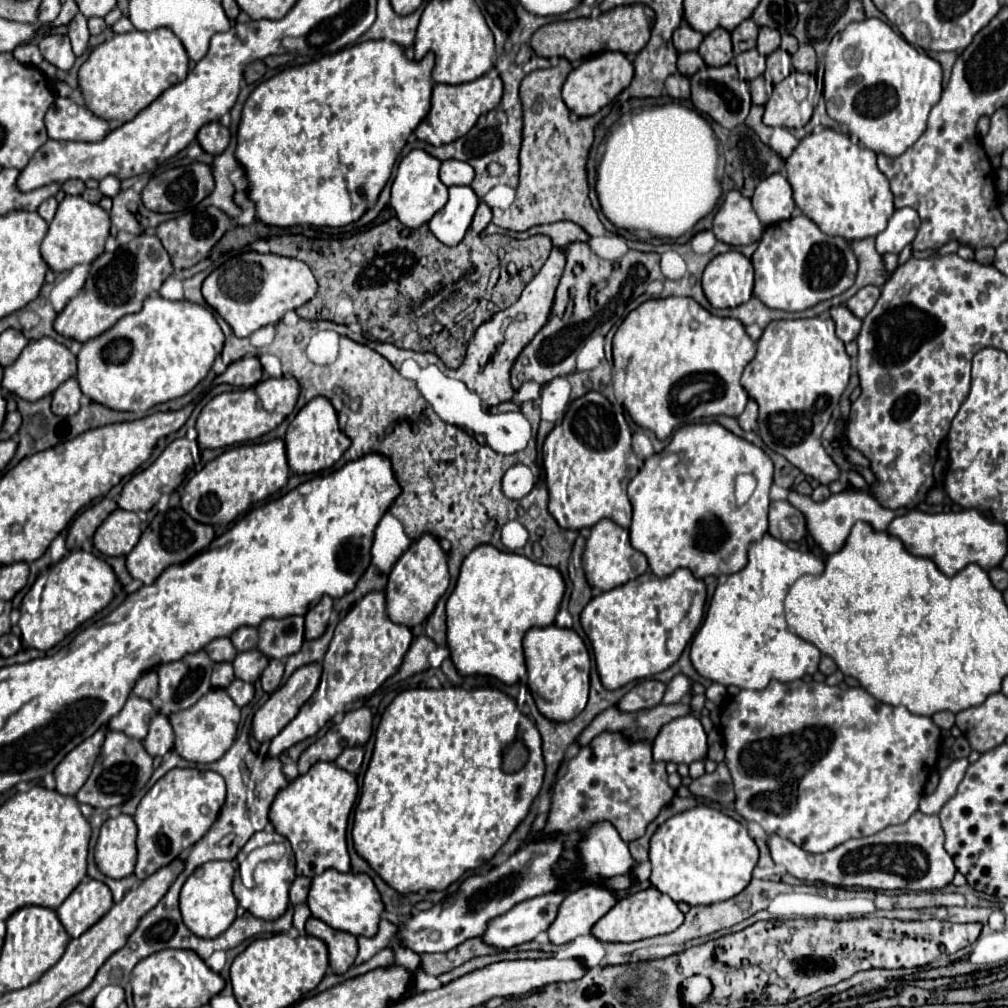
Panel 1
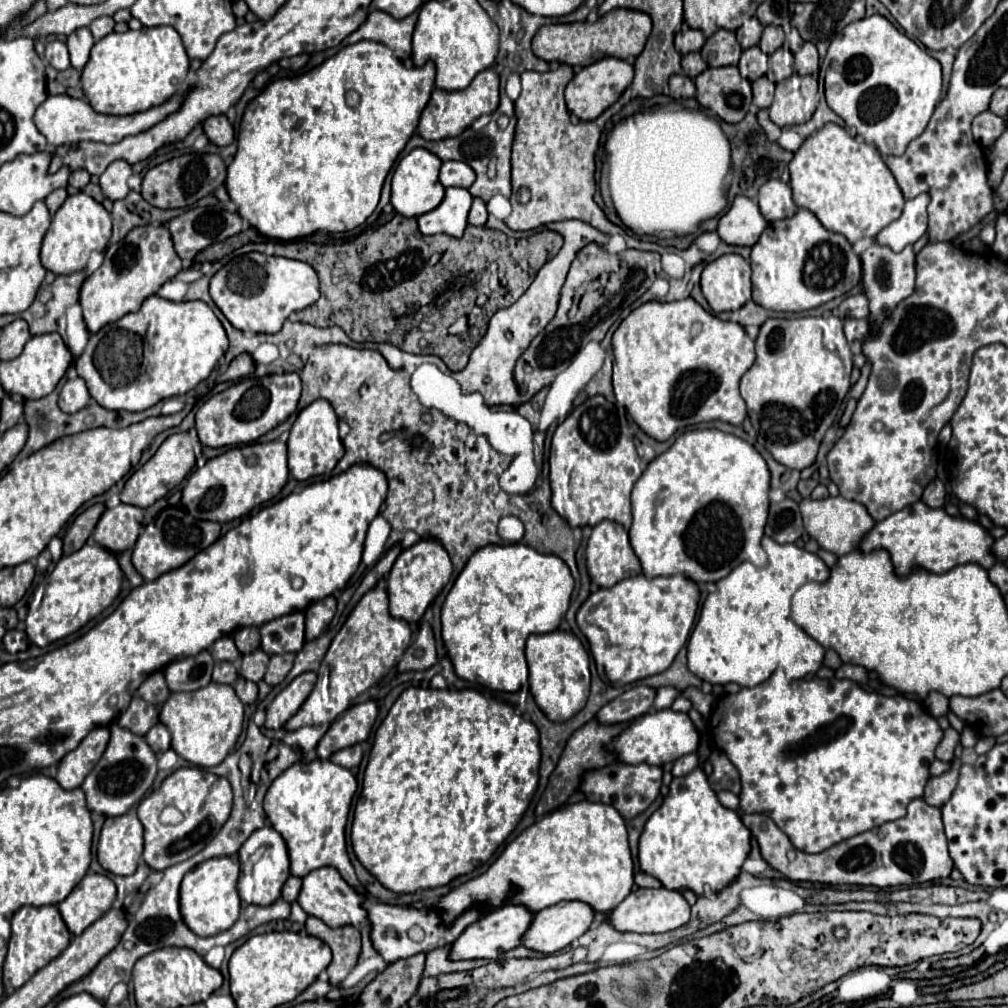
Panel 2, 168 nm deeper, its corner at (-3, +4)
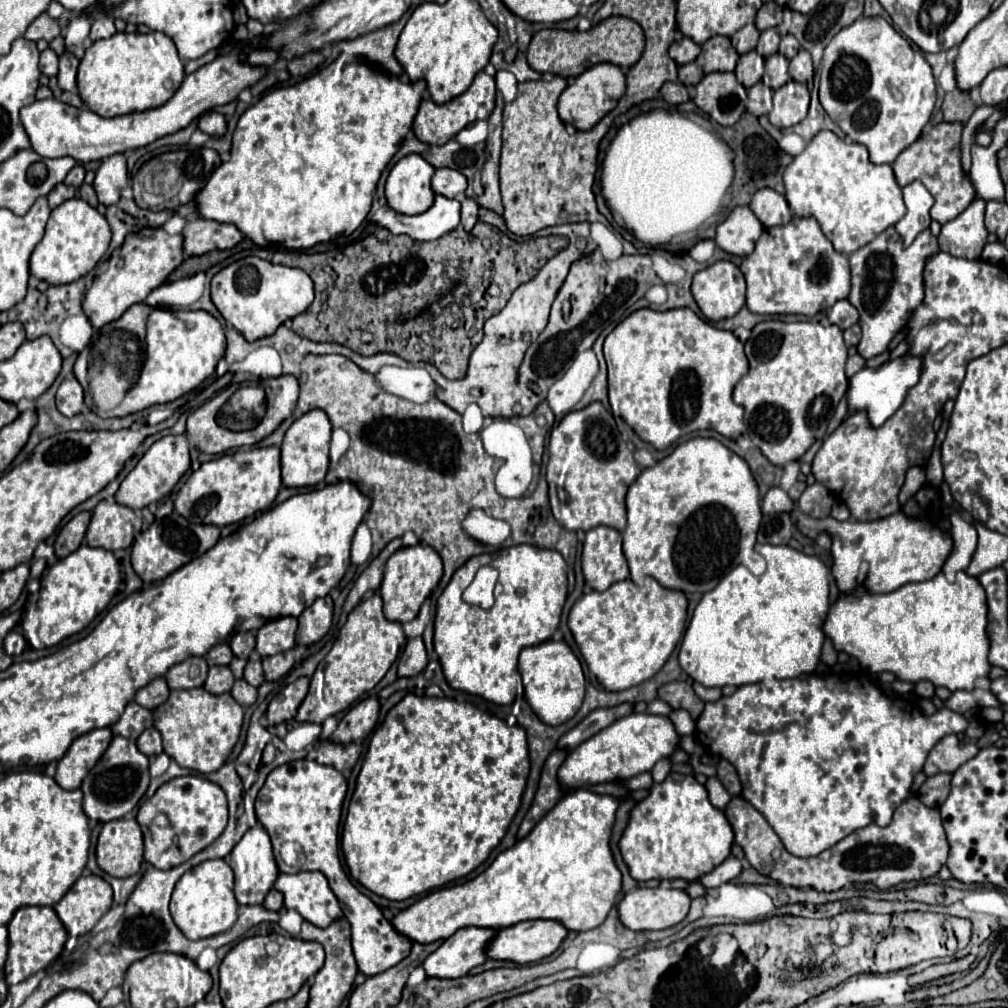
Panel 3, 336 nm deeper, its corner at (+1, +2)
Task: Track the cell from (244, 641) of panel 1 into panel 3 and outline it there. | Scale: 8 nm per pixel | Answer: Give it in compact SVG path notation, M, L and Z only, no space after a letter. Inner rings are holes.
M244 631L244 633L236 633L230 641L230 647L234 651L236 657L240 659L248 659L250 653L254 651L256 647L256 635L252 631Z

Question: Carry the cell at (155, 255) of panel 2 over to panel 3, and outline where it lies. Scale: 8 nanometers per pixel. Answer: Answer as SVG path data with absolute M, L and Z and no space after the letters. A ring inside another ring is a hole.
M146 227L138 233L130 233L122 247L108 259L108 267L94 279L92 287L86 291L82 307L88 321L96 329L110 321L116 321L126 309L130 309L134 303L142 303L152 289L162 285L182 261L184 253L180 235L170 235L162 227Z

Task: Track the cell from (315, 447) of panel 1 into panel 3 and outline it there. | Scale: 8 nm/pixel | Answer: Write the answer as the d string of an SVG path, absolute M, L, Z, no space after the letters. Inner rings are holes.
M312 409L296 419L284 435L282 443L282 483L284 487L308 487L324 481L330 465L332 425L322 409Z

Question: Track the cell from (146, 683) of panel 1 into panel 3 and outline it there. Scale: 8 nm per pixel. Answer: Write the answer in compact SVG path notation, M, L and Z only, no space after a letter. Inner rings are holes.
M158 677L158 679L150 681L150 685L142 687L136 693L134 701L146 709L156 709L158 705L162 705L168 699L168 695L170 695L170 689L168 689L166 681L162 677Z

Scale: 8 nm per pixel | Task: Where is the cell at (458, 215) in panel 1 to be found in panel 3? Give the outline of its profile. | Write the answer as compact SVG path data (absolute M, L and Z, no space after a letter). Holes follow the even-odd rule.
M436 195L434 205L420 215L396 215L388 209L378 225L386 227L394 235L410 235L416 241L432 241L460 225L460 201Z

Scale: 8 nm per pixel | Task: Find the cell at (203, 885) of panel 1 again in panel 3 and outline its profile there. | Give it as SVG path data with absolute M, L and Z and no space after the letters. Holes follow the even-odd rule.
M224 859L204 861L194 869L190 869L188 873L184 873L174 887L170 901L170 913L176 915L174 921L178 929L188 939L204 939L228 931L238 917L238 901L234 897L232 887L234 887L234 873Z

